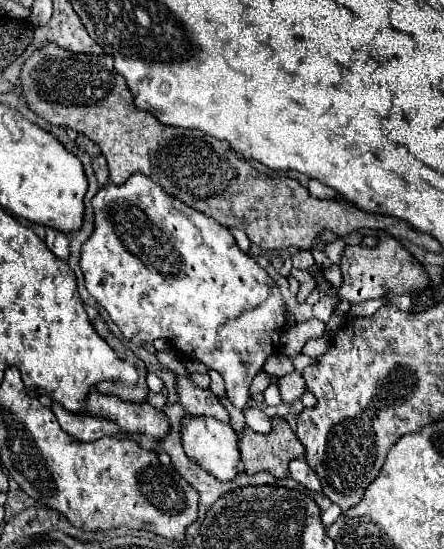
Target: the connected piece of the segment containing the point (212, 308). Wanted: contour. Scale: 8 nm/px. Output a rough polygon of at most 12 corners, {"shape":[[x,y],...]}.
{"shape":[[143,173],[93,197],[79,267],[135,345],[245,409],[285,301]]}

